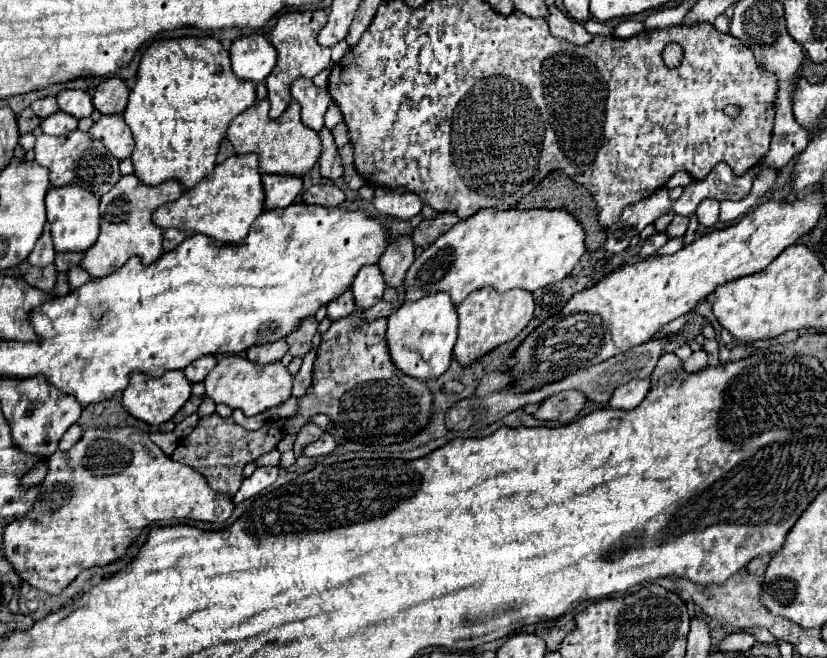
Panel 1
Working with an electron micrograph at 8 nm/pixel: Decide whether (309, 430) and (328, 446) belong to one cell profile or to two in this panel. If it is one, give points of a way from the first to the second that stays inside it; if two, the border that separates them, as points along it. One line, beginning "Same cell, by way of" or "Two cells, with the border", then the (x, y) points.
Two cells, with the border (302, 454), (303, 448), (305, 446), (308, 446), (310, 443), (313, 443), (314, 441), (320, 439), (320, 437), (323, 435), (323, 432)

